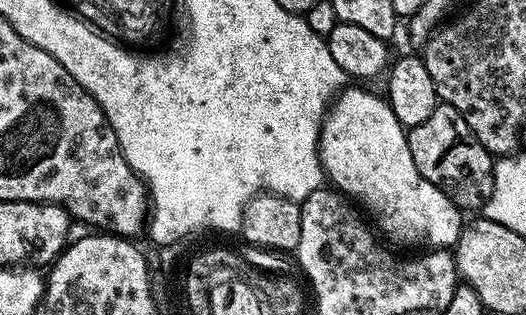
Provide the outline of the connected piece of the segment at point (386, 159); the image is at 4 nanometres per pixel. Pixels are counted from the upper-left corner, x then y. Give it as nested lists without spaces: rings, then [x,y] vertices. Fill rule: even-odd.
[[[347,86],[341,90],[334,97],[333,103],[330,105],[330,109],[326,112],[325,120],[321,125],[321,137],[320,137],[320,146],[318,152],[321,158],[322,171],[326,174],[326,177],[329,178],[329,181],[339,192],[343,193],[346,197],[353,199],[358,205],[363,204],[367,210],[366,213],[372,218],[375,218],[377,224],[376,227],[380,228],[390,236],[390,238],[405,246],[413,246],[415,244],[425,244],[421,246],[428,246],[437,250],[443,250],[446,248],[451,248],[456,245],[458,238],[461,237],[461,232],[465,225],[465,218],[462,214],[462,211],[455,204],[451,203],[450,199],[447,198],[441,190],[439,190],[433,183],[427,182],[420,174],[418,167],[415,166],[414,158],[411,157],[410,144],[408,140],[408,133],[404,129],[396,118],[394,111],[391,110],[388,101],[381,95],[381,97],[363,89],[366,87],[363,86],[353,86],[357,88],[352,88],[352,86]]]

